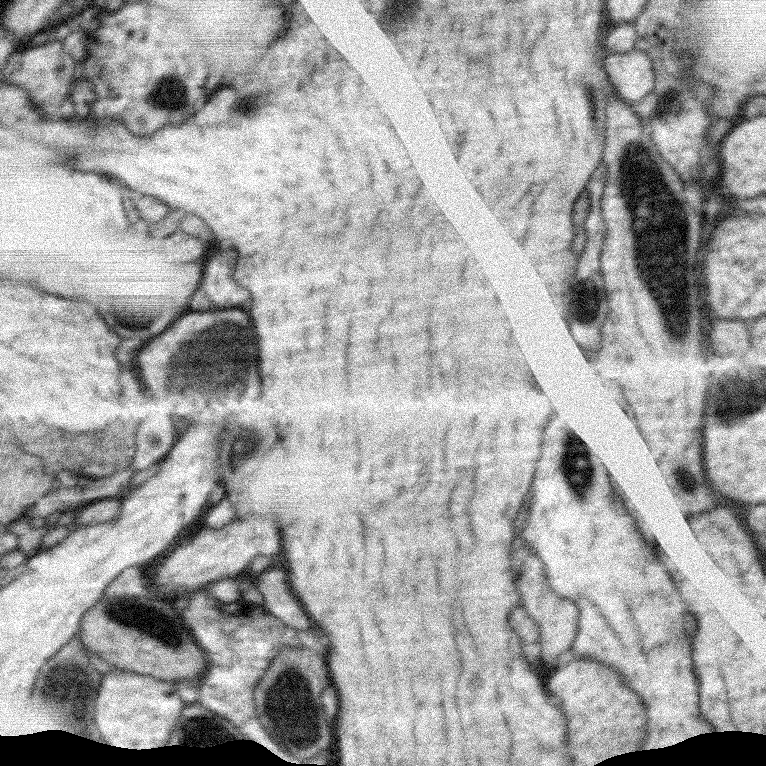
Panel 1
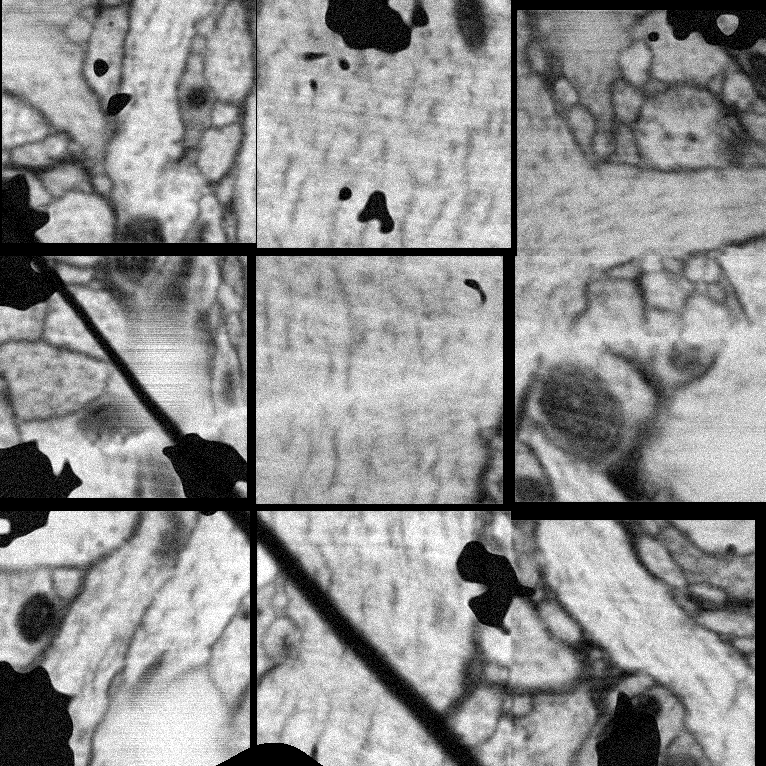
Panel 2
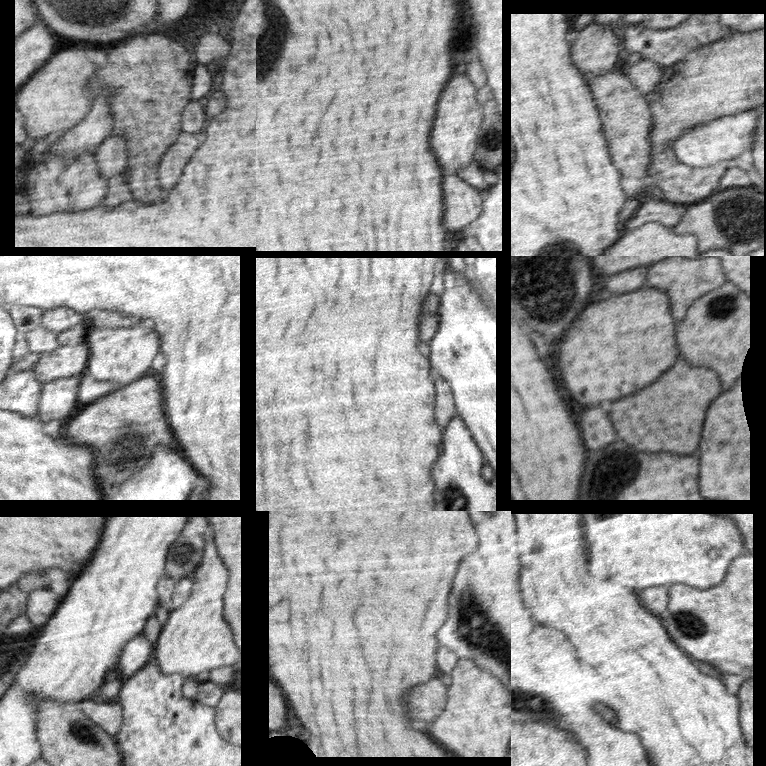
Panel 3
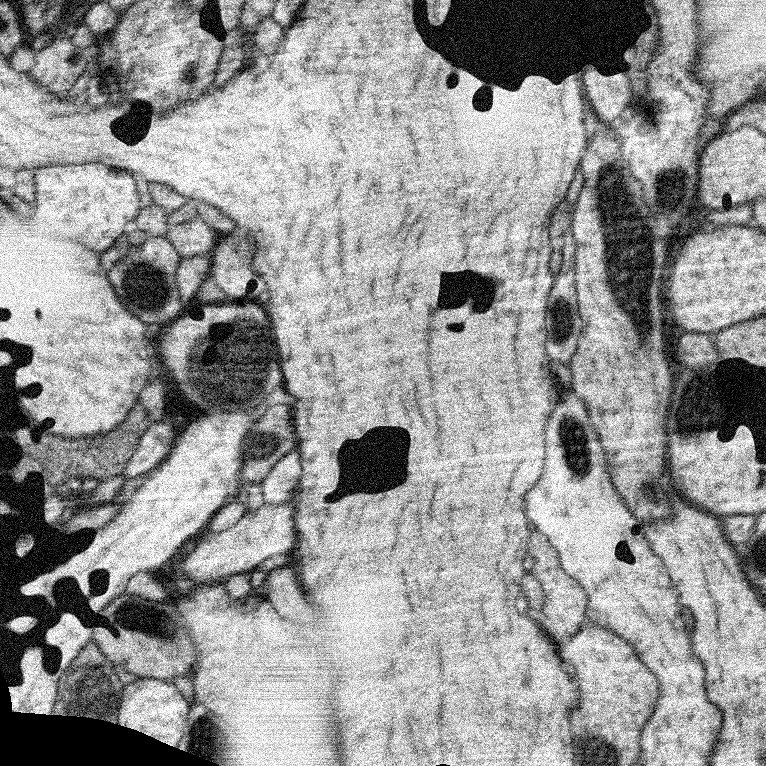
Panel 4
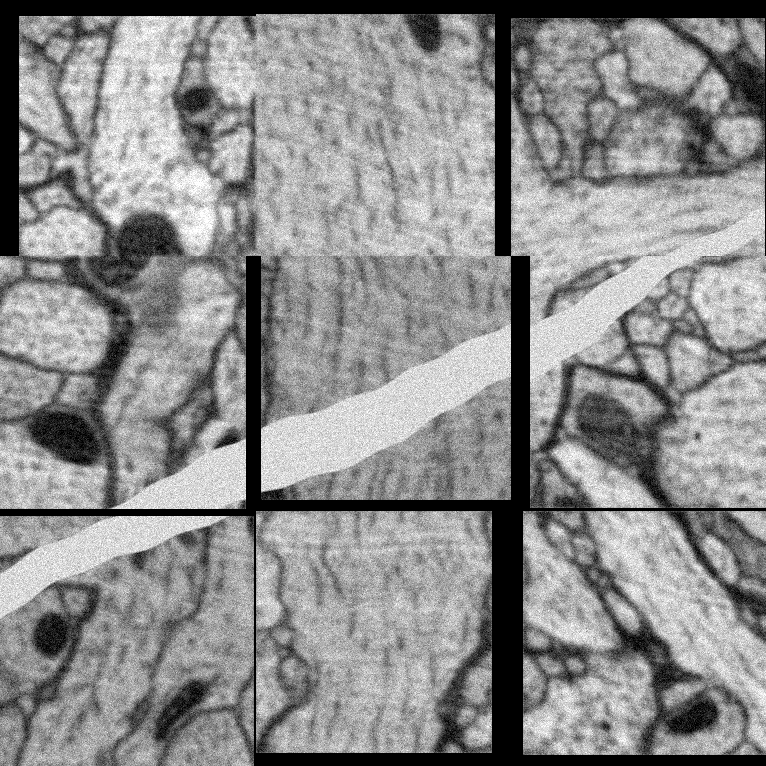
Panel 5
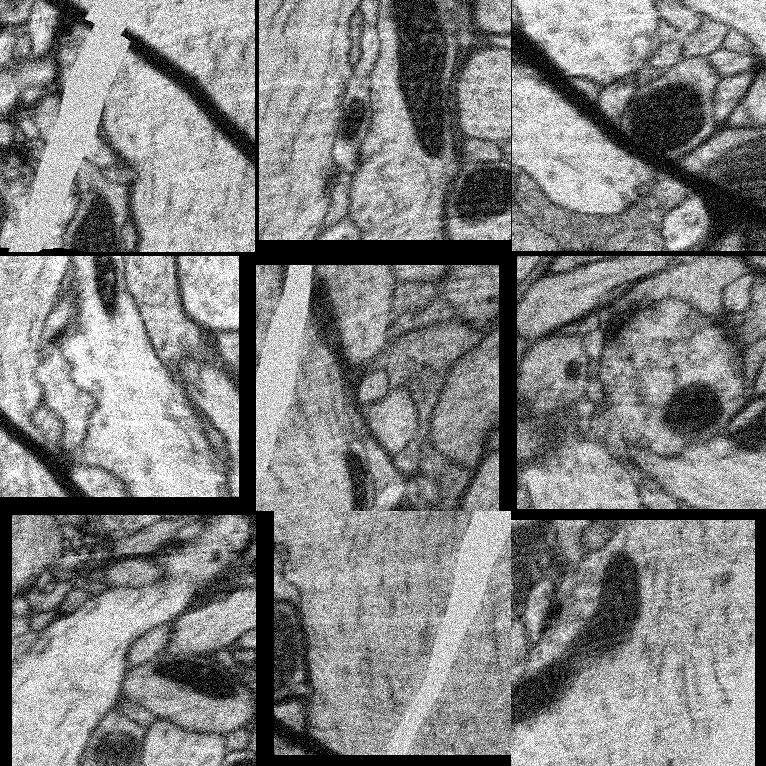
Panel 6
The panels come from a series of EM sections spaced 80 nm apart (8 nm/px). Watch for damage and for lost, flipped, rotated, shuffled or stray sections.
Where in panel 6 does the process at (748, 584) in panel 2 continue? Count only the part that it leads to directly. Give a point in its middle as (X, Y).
(616, 242)

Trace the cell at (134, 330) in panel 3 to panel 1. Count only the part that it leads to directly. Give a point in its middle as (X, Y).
(219, 285)

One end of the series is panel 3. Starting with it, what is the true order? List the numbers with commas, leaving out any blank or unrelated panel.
3, 5, 2, 4, 1, 6

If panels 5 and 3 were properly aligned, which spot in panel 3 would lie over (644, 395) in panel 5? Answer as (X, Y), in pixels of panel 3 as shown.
(79, 426)

